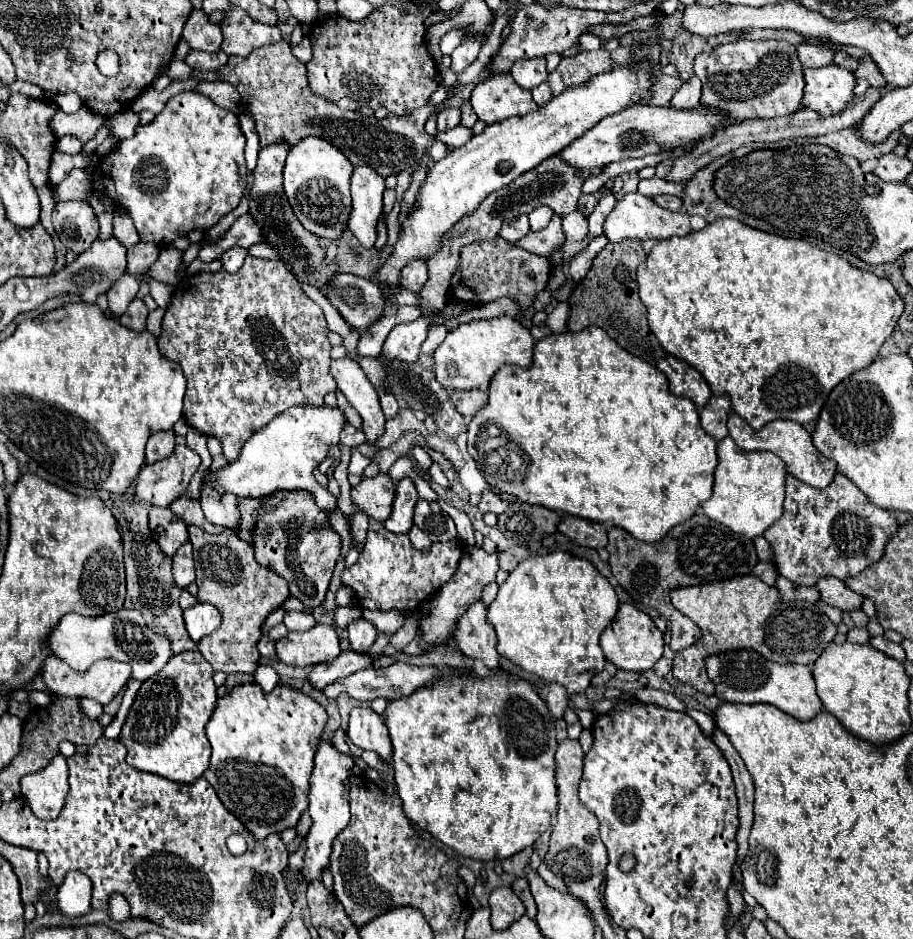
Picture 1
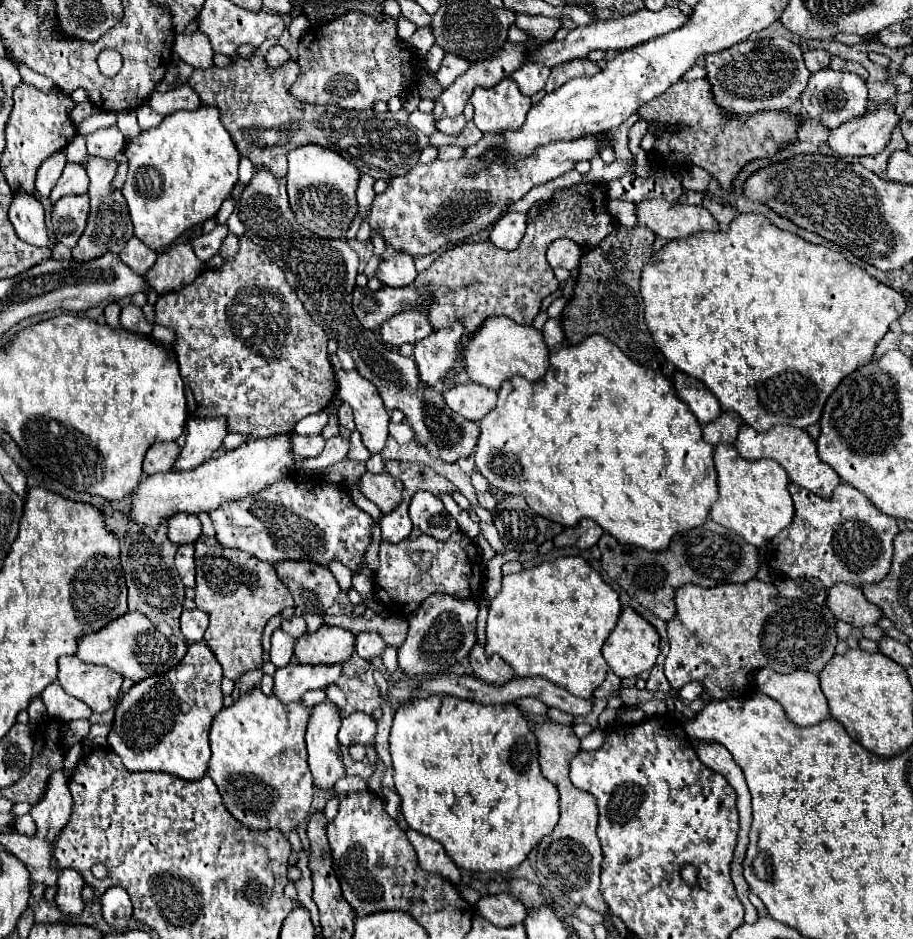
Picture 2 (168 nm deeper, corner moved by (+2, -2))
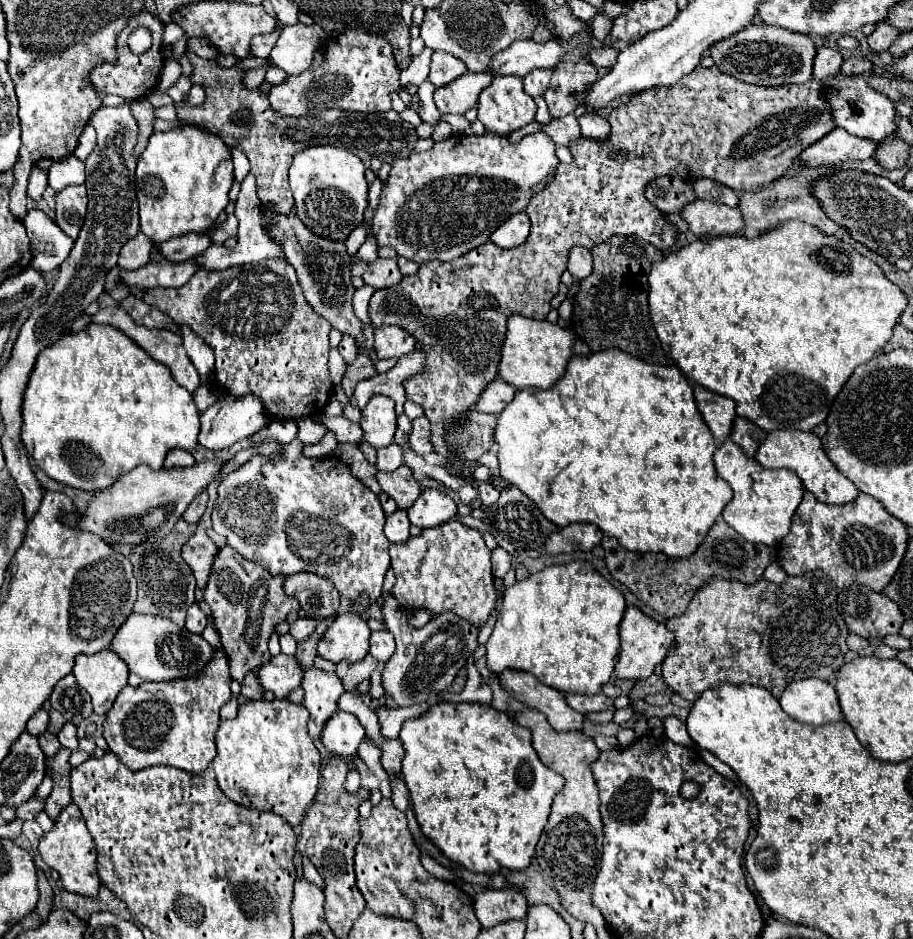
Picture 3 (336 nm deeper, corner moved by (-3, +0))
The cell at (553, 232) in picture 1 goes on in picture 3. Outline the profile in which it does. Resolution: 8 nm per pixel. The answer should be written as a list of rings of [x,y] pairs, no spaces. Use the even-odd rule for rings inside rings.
[[[574,245],[568,251],[568,271],[578,281],[582,281],[586,275],[590,275],[590,271],[592,271],[592,255],[590,255],[590,251],[586,247]]]

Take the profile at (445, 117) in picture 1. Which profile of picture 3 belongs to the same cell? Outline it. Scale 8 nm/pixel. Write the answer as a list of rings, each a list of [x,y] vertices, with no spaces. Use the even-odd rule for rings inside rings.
[[[490,71],[484,73],[464,73],[454,83],[448,83],[442,89],[436,89],[434,103],[440,113],[466,113],[478,101],[478,95],[486,85],[490,85],[494,75]]]

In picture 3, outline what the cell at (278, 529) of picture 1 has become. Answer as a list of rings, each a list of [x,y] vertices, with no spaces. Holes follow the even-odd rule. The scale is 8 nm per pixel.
[[[296,573],[288,575],[284,581],[284,591],[300,601],[302,615],[310,619],[324,619],[330,615],[336,615],[340,595],[334,589],[334,583],[330,579],[324,579],[314,573]]]

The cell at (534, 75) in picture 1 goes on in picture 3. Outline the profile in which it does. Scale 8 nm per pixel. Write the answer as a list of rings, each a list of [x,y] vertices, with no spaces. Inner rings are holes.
[[[534,69],[534,71],[530,71],[522,79],[524,81],[524,91],[530,97],[544,95],[544,91],[550,87],[550,77],[552,77],[552,69]]]

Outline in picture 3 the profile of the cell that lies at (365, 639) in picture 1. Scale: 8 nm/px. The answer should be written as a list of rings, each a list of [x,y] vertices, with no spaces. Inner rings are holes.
[[[376,631],[370,635],[370,655],[382,663],[386,663],[394,655],[394,637],[390,631]]]

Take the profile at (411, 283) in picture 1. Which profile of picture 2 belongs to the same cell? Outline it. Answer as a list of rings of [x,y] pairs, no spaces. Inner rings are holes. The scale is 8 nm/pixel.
[[[397,253],[393,257],[383,259],[375,271],[375,277],[385,287],[405,287],[405,285],[413,283],[413,279],[417,277],[413,257],[409,257],[405,253]]]

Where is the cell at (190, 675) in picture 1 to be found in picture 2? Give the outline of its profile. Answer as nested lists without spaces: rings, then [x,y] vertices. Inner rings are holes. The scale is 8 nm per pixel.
[[[205,641],[191,643],[185,659],[163,675],[139,681],[121,695],[115,705],[109,747],[121,757],[127,771],[163,771],[185,781],[197,781],[207,773],[209,727],[223,707],[223,669]]]

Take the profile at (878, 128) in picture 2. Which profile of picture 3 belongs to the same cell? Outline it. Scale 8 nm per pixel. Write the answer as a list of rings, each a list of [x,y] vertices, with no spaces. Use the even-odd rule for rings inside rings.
[[[836,127],[830,131],[830,135],[824,135],[820,141],[812,143],[802,155],[804,165],[836,165],[840,161],[858,161],[868,159],[876,153],[878,143],[870,139],[858,139],[850,135],[848,131],[842,131],[842,127]]]

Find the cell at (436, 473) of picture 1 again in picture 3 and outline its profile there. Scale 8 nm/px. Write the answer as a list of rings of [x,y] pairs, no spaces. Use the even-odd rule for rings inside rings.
[[[477,466],[475,471],[471,474],[471,484],[474,488],[477,488],[481,483],[488,481],[491,477],[490,471],[487,467]]]

